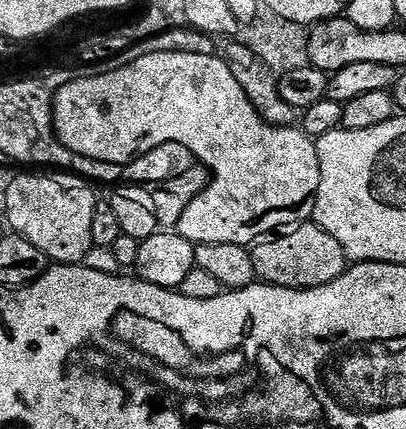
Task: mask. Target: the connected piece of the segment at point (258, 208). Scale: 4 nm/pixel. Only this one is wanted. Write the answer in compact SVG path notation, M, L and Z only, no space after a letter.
M157 53L146 55L132 65L122 67L112 73L101 74L100 77L81 78L79 81L71 81L68 85L61 86L54 98L55 133L61 143L77 155L84 155L85 158L96 159L97 162L117 163L128 165L136 156L144 156L152 152L157 146L165 146L165 142L177 142L181 146L189 146L193 150L196 161L203 164L210 172L210 180L215 183L215 200L211 200L211 212L195 212L191 216L191 232L178 232L181 238L189 243L216 244L217 242L233 242L234 244L254 245L256 242L278 233L280 230L290 229L312 219L315 211L314 196L321 186L321 162L317 154L315 140L303 131L302 127L290 126L279 127L270 119L264 119L249 100L248 94L241 88L233 72L226 65L219 54L191 53Z

